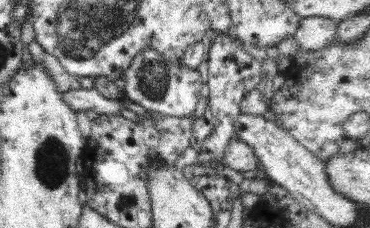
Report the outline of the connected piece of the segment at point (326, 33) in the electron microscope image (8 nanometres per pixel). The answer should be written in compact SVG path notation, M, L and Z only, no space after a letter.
M319 16L300 19L293 37L297 46L306 50L324 48L337 38L337 20Z

